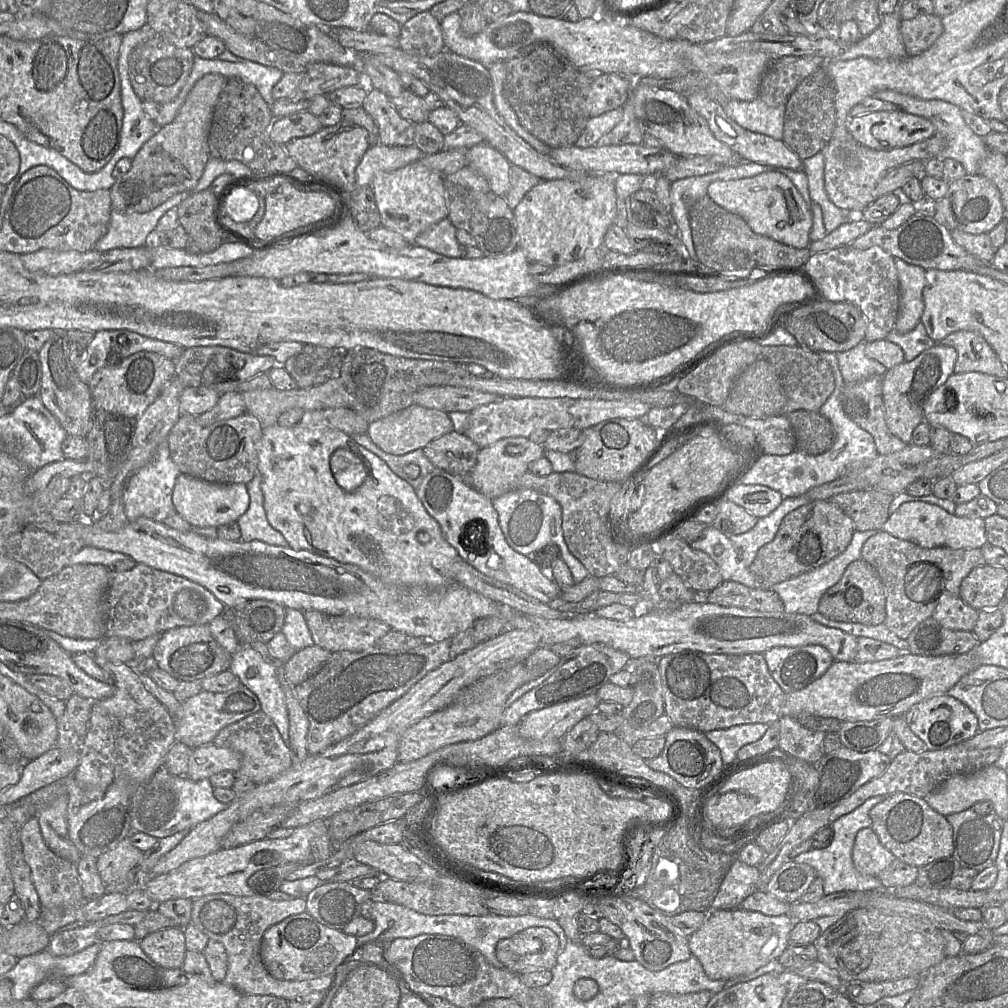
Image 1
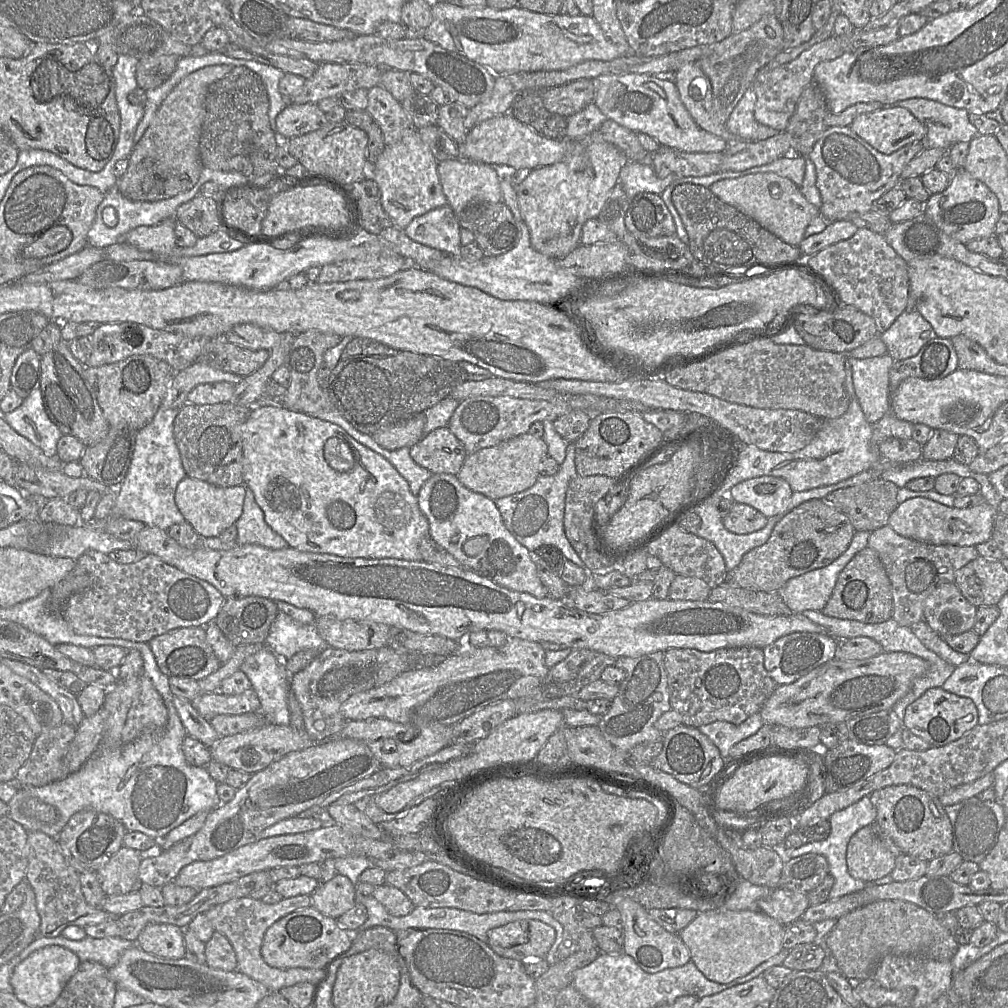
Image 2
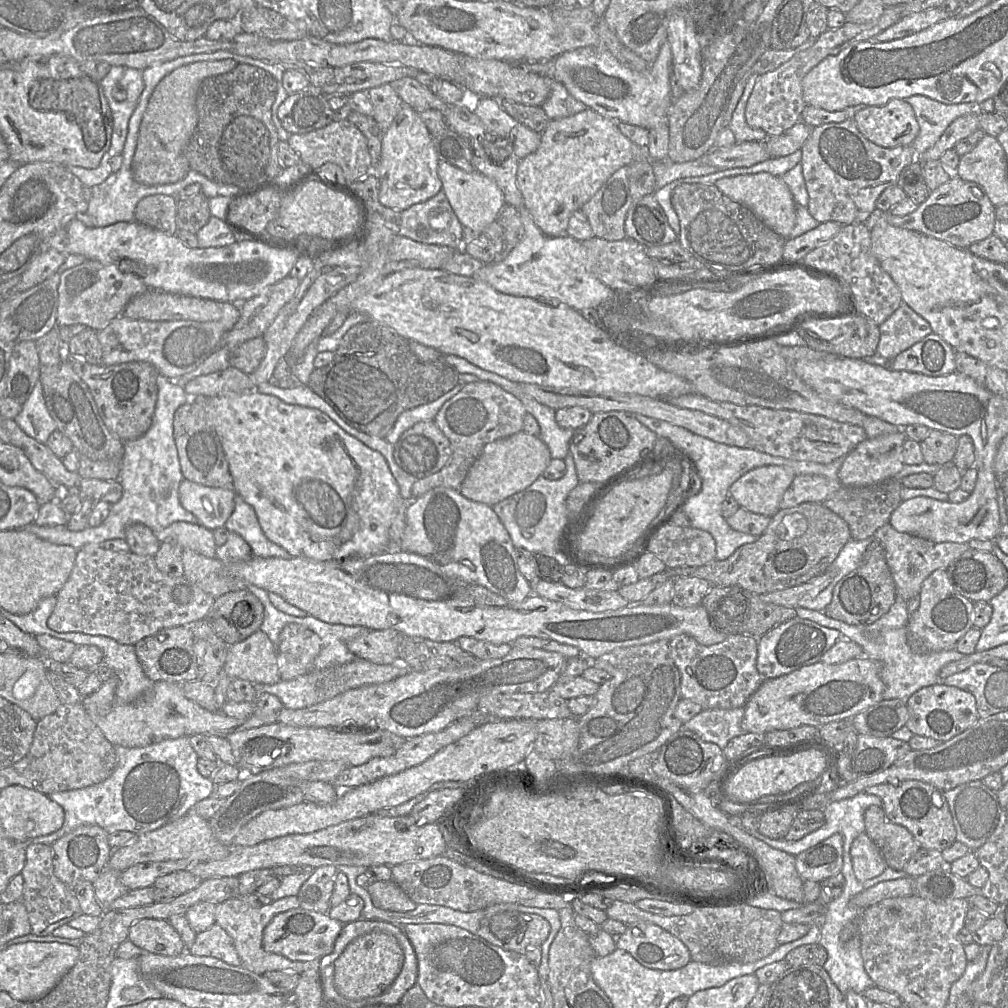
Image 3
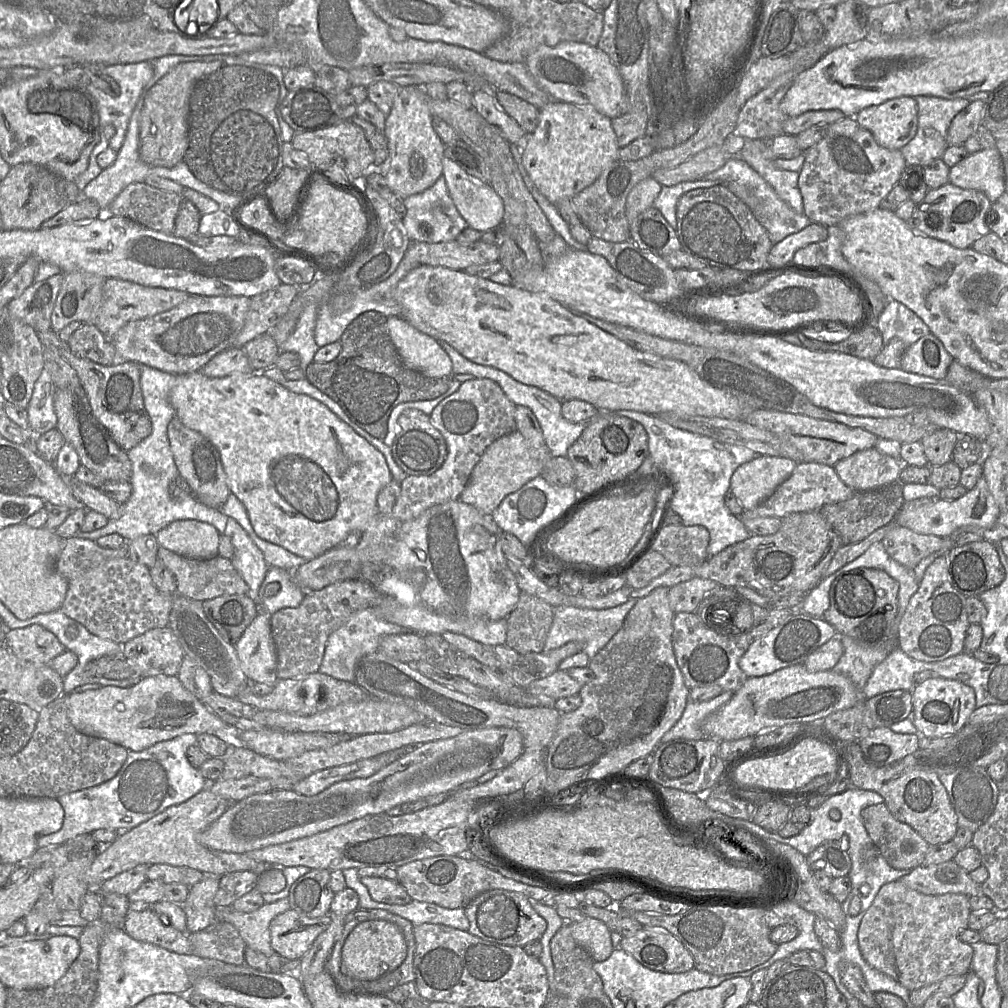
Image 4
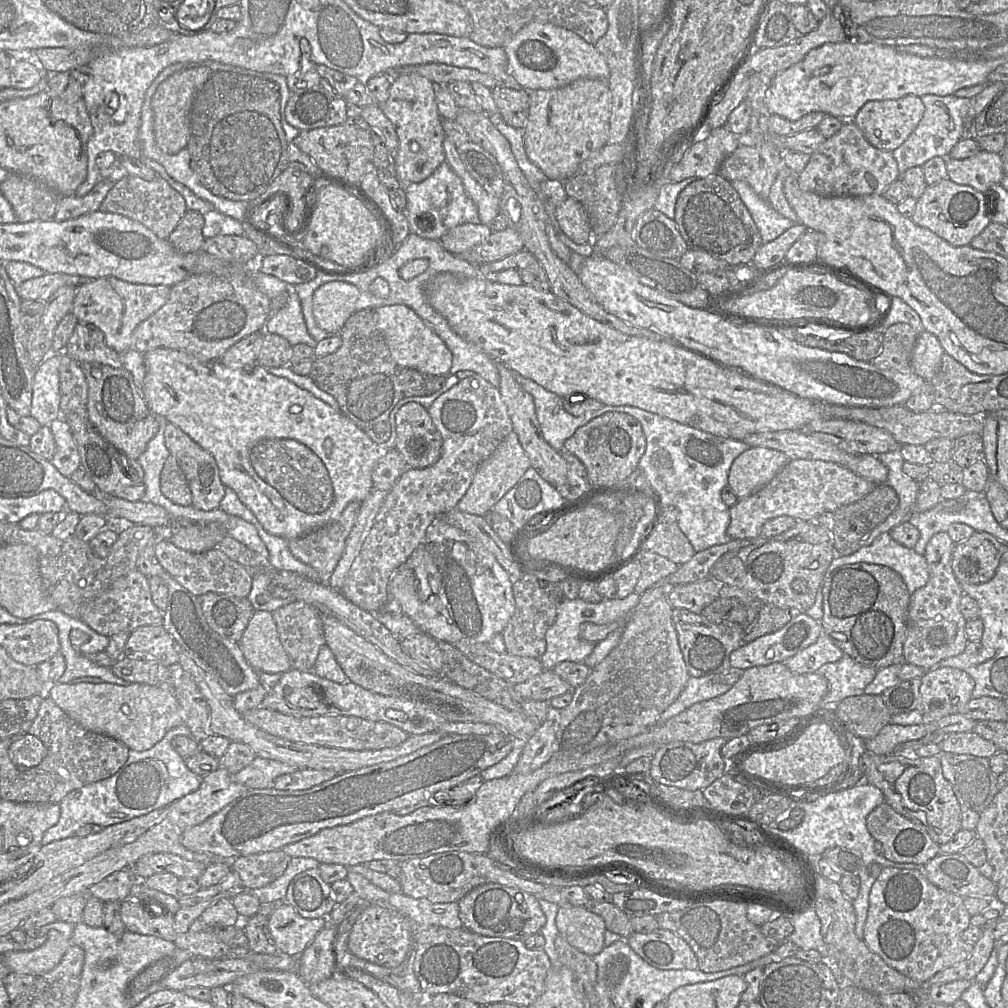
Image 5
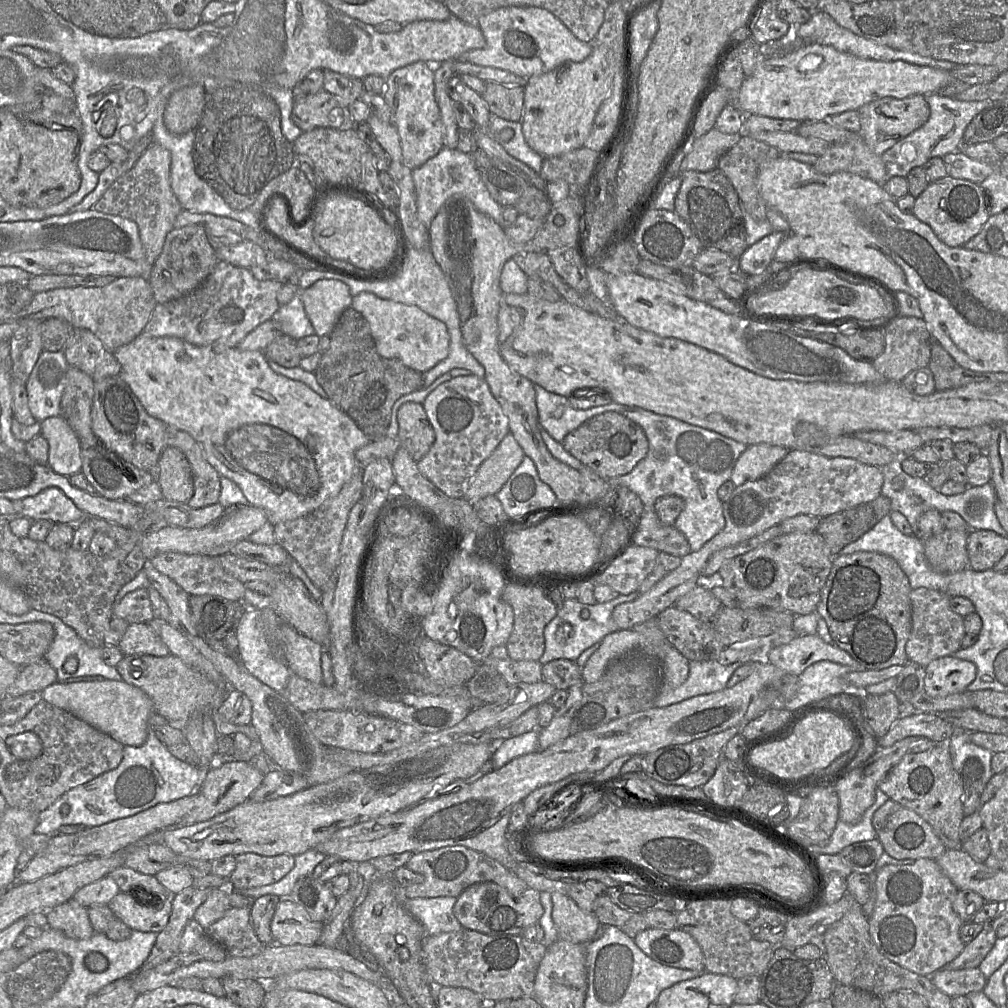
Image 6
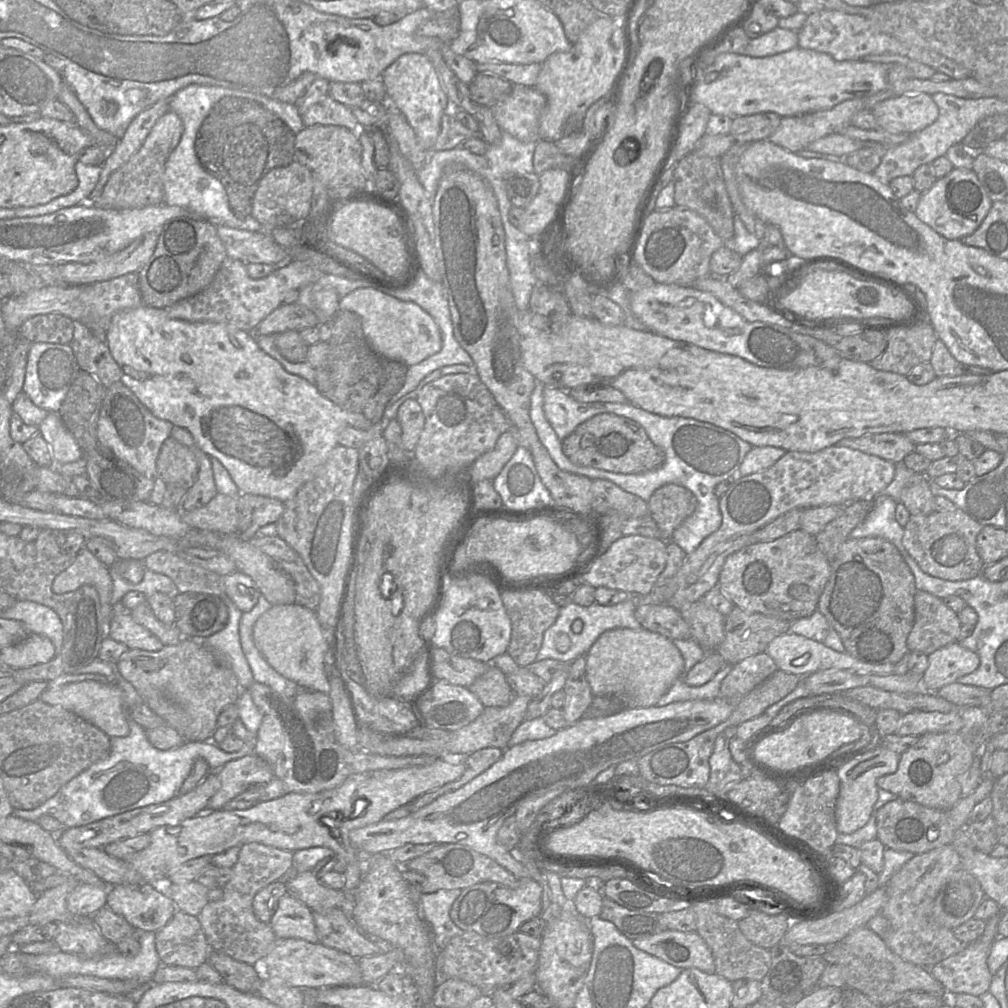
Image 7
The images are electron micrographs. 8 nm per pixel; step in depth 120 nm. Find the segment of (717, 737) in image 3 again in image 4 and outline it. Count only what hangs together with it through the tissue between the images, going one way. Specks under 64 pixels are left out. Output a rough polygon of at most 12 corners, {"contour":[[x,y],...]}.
{"contour":[[732,691],[707,701],[688,700],[660,743],[707,738],[702,721],[727,703]]}

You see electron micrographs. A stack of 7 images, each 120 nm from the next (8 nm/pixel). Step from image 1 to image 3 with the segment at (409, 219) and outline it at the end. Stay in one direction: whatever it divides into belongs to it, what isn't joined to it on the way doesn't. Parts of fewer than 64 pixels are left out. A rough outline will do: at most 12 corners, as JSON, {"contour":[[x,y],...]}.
{"contour":[[404,104],[382,138],[382,205],[442,190],[432,135]]}

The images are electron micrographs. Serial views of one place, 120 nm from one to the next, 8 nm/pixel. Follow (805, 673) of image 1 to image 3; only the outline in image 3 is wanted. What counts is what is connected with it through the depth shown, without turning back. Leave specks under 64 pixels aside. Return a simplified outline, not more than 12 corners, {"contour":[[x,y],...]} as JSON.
{"contour":[[795,618],[757,641],[772,679],[820,661],[838,630]]}

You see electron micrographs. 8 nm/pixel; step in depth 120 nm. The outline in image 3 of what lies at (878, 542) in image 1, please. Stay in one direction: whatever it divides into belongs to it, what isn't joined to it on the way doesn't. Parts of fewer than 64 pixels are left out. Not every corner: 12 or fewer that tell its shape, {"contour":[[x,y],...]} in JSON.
{"contour":[[899,532],[872,538],[885,550],[896,595],[907,602],[923,581],[970,549]]}

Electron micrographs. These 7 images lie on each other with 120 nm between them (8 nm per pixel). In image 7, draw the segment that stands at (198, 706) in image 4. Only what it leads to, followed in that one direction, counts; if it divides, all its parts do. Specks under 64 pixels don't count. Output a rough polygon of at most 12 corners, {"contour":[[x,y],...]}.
{"contour":[[96,681],[46,688],[40,700],[109,737],[129,734],[123,693]]}

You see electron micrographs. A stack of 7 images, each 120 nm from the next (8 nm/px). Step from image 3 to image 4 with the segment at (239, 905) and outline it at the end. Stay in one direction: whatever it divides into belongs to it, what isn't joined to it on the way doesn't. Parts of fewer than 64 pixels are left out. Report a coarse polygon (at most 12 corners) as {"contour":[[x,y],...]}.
{"contour":[[288,898],[251,913],[232,907],[221,919],[232,924],[246,947],[270,957],[270,924],[290,909]]}

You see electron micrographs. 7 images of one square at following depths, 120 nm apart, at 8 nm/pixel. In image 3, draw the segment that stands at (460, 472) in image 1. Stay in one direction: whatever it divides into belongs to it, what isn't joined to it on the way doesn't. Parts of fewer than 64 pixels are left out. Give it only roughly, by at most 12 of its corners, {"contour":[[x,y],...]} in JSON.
{"contour":[[434,421],[414,424],[393,449],[416,479],[441,470],[450,441]]}

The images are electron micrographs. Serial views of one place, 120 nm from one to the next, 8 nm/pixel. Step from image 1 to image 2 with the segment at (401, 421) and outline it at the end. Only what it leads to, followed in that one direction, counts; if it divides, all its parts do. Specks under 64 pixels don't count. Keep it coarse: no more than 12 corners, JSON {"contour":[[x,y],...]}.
{"contour":[[422,412],[371,436],[388,450],[423,438]]}

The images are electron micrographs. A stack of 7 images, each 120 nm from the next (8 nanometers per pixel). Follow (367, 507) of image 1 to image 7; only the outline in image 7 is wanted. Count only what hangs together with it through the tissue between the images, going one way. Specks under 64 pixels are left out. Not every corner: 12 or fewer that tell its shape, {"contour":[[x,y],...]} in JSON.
{"contour":[[116,313],[121,381],[286,502],[346,411],[251,332]]}

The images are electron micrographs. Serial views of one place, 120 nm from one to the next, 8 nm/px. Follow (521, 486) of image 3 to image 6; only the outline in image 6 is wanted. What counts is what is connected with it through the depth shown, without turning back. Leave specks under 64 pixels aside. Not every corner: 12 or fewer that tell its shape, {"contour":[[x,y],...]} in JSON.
{"contour":[[509,432],[470,479],[470,503],[496,493],[525,454]]}

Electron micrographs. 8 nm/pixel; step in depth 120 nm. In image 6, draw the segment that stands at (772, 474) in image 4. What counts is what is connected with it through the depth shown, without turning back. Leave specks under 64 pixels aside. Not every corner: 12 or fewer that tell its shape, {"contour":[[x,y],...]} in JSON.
{"contour":[[748,445],[730,480],[737,487],[769,473],[788,451]]}

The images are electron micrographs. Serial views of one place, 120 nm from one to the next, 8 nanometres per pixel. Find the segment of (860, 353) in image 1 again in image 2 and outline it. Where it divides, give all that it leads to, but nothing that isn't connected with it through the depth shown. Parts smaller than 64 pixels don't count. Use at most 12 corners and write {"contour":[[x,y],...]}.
{"contour":[[888,354],[846,355],[856,398],[873,425],[891,411]]}

